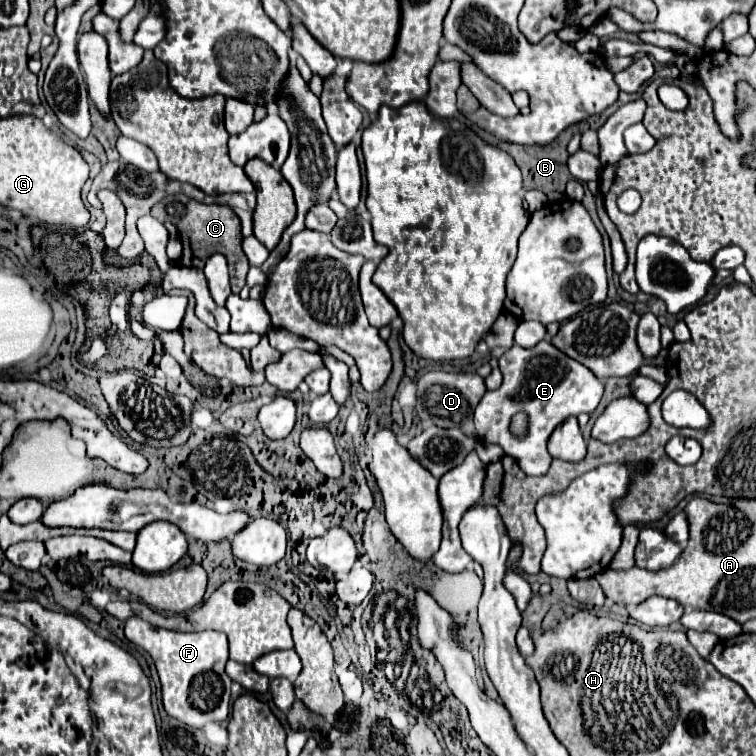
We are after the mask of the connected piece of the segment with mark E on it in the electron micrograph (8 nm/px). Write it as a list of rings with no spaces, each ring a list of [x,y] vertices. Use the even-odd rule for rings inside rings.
[[[542,341],[530,349],[524,349],[520,345],[514,345],[512,349],[508,349],[502,357],[500,357],[500,371],[504,375],[504,381],[500,385],[500,389],[496,391],[488,391],[482,401],[478,403],[476,411],[474,411],[474,425],[476,425],[476,435],[484,441],[490,443],[498,443],[506,455],[512,455],[518,461],[520,468],[530,476],[544,476],[550,469],[550,453],[546,451],[546,441],[550,437],[550,433],[570,415],[578,417],[580,413],[592,413],[598,403],[600,397],[604,393],[604,385],[600,383],[600,379],[582,363],[574,361],[572,357],[564,355],[562,351],[558,351],[550,341]],[[518,411],[524,411],[530,417],[530,433],[526,439],[516,439],[510,435],[508,431],[508,423],[510,417],[516,415]]]

